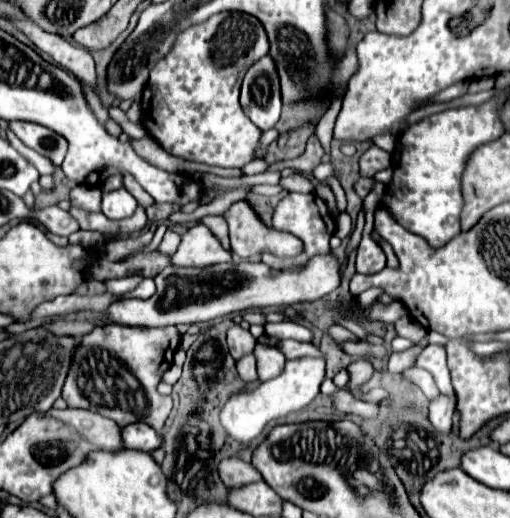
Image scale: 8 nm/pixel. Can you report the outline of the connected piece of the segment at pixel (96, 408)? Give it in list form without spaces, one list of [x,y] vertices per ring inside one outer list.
[[[105,326],[77,340],[71,366],[63,384],[63,398],[69,408],[85,408],[115,420],[119,426],[145,422],[157,432],[171,412],[171,398],[157,392],[161,374],[171,366],[181,334],[175,326],[165,328],[119,328]]]

